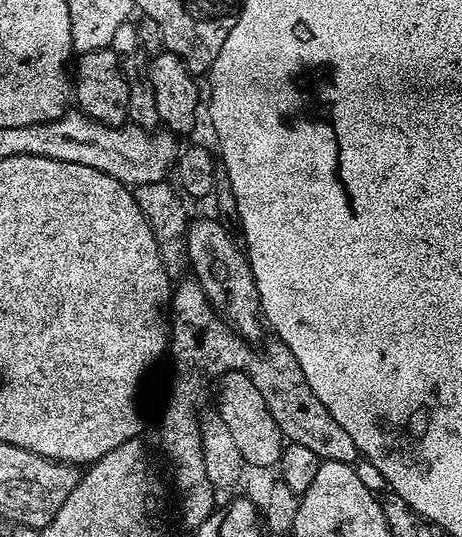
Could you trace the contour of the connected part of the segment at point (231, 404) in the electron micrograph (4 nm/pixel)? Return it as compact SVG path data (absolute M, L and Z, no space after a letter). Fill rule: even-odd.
M241 370L223 372L218 388L218 412L217 419L228 426L232 439L242 455L243 465L254 468L272 469L279 463L284 447L284 437L278 428L276 418L272 418L272 410L268 402L264 402L264 394L256 390L252 378Z

